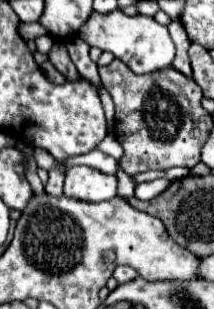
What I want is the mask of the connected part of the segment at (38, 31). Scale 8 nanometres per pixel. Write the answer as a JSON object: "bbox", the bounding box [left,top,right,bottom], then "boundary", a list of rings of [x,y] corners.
{"bbox":[19,22,49,40],"boundary":[[[39,22],[35,24],[21,24],[19,26],[19,34],[23,40],[35,40],[37,36],[49,36],[47,30],[43,30],[43,26]]]}

